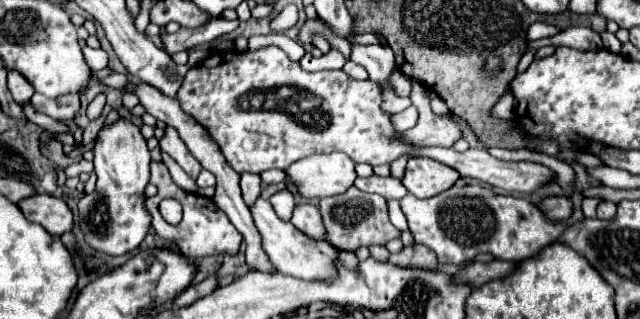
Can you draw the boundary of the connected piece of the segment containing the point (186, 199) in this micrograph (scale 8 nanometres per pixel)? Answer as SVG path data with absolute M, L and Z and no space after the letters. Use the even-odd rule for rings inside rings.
M151 161L151 183L157 185L159 193L145 201L145 209L149 211L151 225L153 225L155 233L161 239L173 243L179 249L179 253L183 253L189 259L209 257L209 255L237 255L239 253L243 237L233 227L233 223L225 217L225 213L221 213L221 209L217 209L217 205L211 199L207 199L203 195L197 195L197 193L183 191L179 185L175 185L175 181L171 179L169 169L167 169L167 165L163 161ZM167 197L177 199L183 205L183 219L181 219L179 225L169 225L159 213L159 203L163 199L167 199Z

